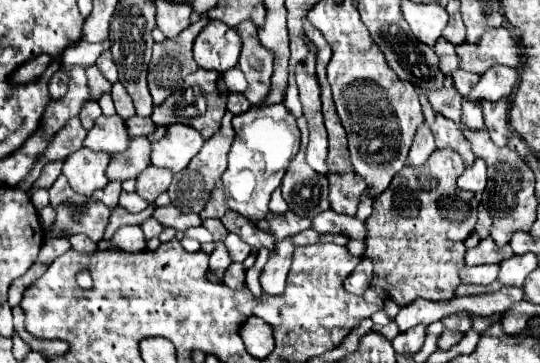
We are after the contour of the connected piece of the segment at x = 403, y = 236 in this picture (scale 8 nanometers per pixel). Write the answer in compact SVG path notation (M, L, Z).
M450 148L434 150L424 166L400 170L388 190L376 198L372 216L366 220L364 258L374 264L370 288L380 290L384 300L406 306L414 298L446 300L454 296L460 284L458 272L464 266L464 240L474 230L478 208L476 200L460 196L456 180L462 172L460 154Z

